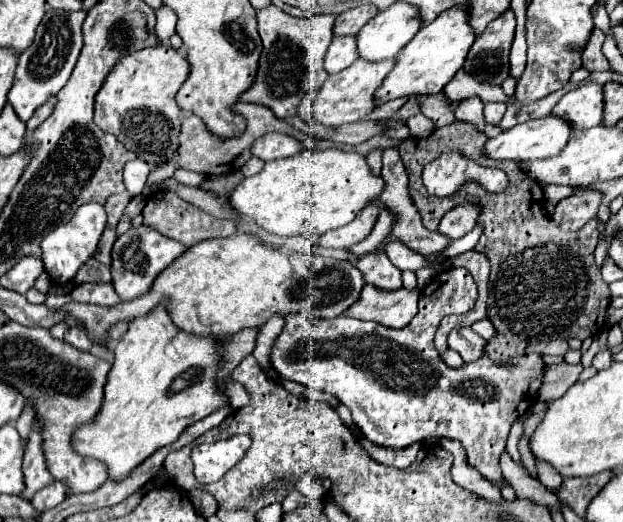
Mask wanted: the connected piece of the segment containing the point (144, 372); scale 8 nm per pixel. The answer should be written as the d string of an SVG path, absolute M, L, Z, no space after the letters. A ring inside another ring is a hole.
M164 306L154 308L150 314L136 318L128 324L126 336L122 336L114 348L114 364L108 372L108 382L104 386L104 406L96 414L96 420L82 424L72 436L72 448L76 454L84 458L100 460L108 470L108 480L120 482L124 480L138 464L142 464L150 454L158 448L172 444L180 436L184 428L194 424L196 420L208 416L224 402L228 404L226 390L218 390L218 350L220 344L210 338L200 338L182 332L180 328L168 320L168 312Z

